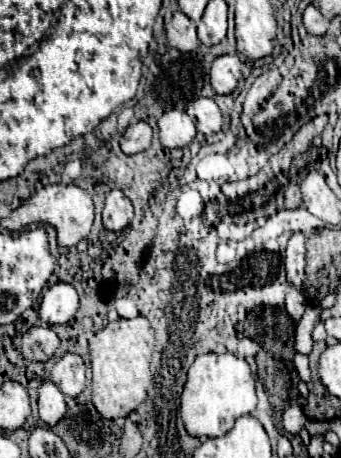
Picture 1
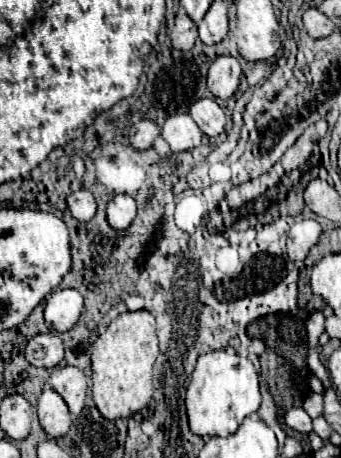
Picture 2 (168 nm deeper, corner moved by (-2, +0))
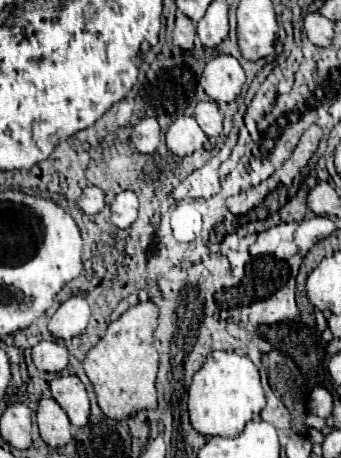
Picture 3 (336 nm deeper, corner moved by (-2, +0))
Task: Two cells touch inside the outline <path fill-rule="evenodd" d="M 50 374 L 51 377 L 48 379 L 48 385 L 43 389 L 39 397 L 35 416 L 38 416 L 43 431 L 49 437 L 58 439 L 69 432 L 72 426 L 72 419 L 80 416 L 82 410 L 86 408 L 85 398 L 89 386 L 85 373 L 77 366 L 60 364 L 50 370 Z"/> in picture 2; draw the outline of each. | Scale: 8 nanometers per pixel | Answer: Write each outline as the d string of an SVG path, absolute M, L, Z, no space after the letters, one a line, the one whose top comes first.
M57 365L50 370L48 385L65 400L72 417L80 416L86 408L85 398L88 393L88 382L85 373L77 366Z
M49 385L43 389L39 397L35 416L38 416L43 431L54 439L65 436L72 426L73 417L69 407Z

